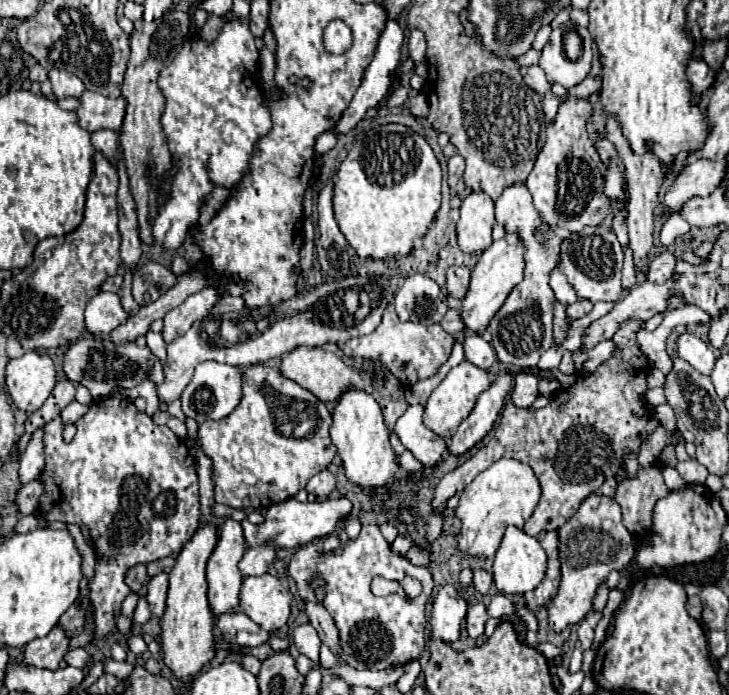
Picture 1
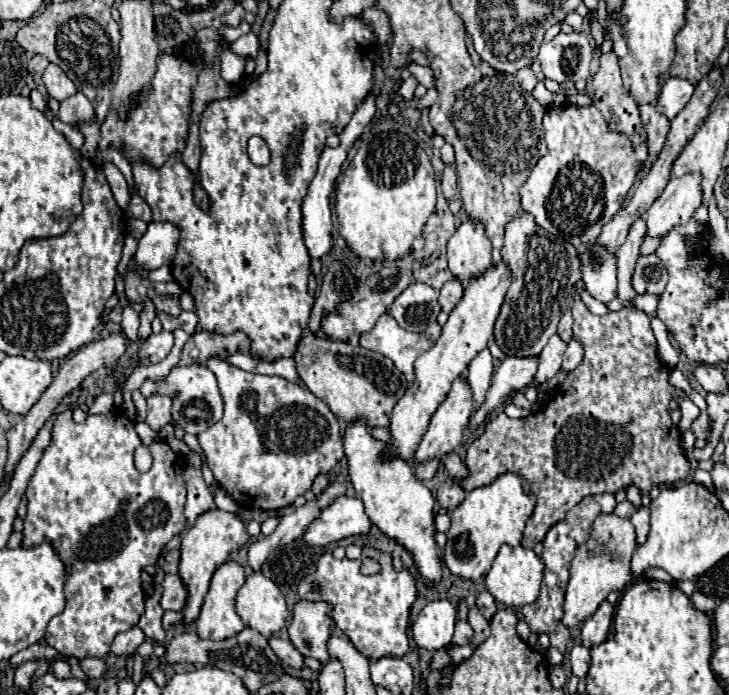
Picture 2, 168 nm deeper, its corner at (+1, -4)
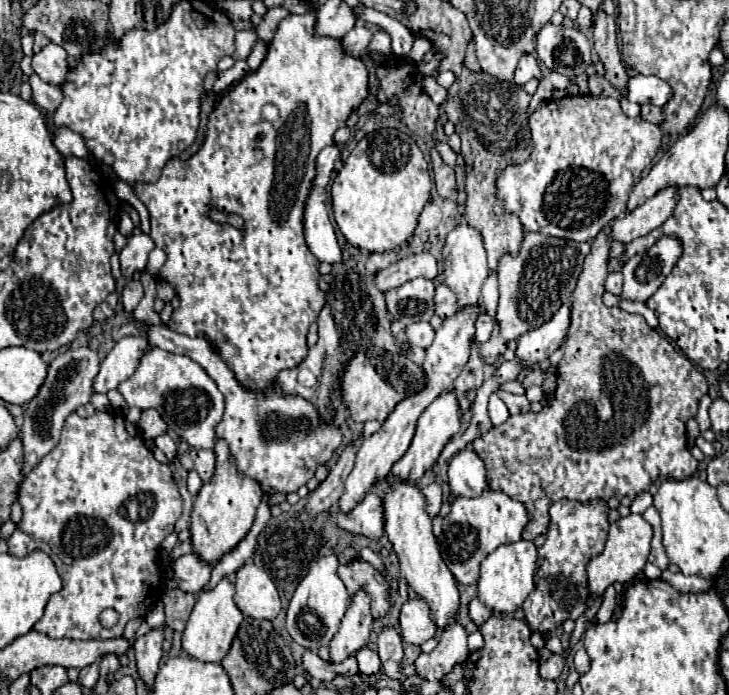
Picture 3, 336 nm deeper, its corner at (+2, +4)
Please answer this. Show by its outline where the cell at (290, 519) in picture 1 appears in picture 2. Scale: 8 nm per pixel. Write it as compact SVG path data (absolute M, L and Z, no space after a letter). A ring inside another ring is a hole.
M342 496L342 500L336 500L314 524L310 524L302 540L314 546L328 546L348 536L368 534L370 526L372 522L364 512L362 500L356 496Z

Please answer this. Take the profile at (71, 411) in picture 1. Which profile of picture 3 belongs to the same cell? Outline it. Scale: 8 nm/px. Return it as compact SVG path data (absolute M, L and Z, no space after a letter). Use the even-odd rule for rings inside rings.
M153 348L141 358L135 374L129 380L121 382L117 390L129 406L137 406L141 410L155 408L163 416L167 426L177 436L187 440L191 448L213 450L215 426L223 416L225 400L211 376L191 358Z

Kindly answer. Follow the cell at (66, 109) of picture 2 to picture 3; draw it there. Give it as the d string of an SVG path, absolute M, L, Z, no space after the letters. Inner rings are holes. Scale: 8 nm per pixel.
M37 74L29 76L31 88L33 88L33 100L45 110L45 112L55 112L61 104L61 88L45 84Z

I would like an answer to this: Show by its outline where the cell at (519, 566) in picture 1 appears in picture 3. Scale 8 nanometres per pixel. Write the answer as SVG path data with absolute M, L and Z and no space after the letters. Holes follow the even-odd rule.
M519 540L513 544L499 546L481 562L481 578L477 588L479 600L493 612L501 614L515 612L515 608L519 608L535 588L535 570L537 570L537 548L533 542Z

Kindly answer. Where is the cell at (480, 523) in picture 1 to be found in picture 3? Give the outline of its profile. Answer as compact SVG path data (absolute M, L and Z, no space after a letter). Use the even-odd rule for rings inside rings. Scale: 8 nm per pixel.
M487 488L477 498L457 496L451 504L449 516L443 518L443 534L437 538L443 562L453 572L457 582L475 584L479 580L479 566L483 558L501 544L521 540L521 532L527 524L525 504L509 498L501 490Z

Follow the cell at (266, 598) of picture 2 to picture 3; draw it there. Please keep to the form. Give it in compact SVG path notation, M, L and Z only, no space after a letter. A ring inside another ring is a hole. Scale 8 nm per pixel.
M251 560L235 574L235 600L243 616L273 620L281 612L281 598L271 576Z

